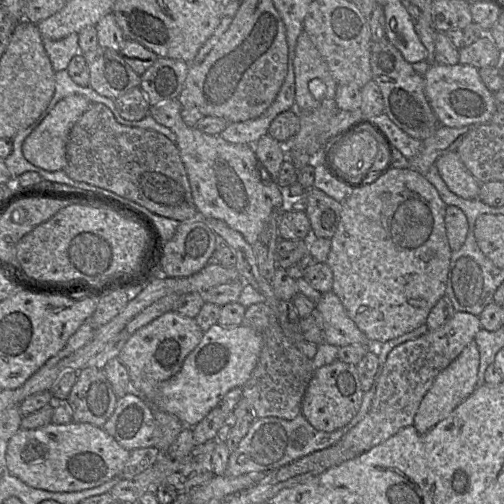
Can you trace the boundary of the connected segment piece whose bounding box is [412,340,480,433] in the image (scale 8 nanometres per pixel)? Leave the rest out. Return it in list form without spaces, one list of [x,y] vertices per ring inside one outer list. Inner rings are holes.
[[[472,340],[460,355],[447,368],[442,370],[435,378],[431,388],[422,399],[414,417],[413,425],[418,433],[427,433],[452,411],[468,398],[479,386],[479,351],[477,344]]]

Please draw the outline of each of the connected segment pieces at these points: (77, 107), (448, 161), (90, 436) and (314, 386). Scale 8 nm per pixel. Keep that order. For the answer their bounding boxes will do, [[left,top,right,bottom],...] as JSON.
[[22,94,91,172],[435,151,480,199],[6,422,130,492],[301,360,363,432]]

